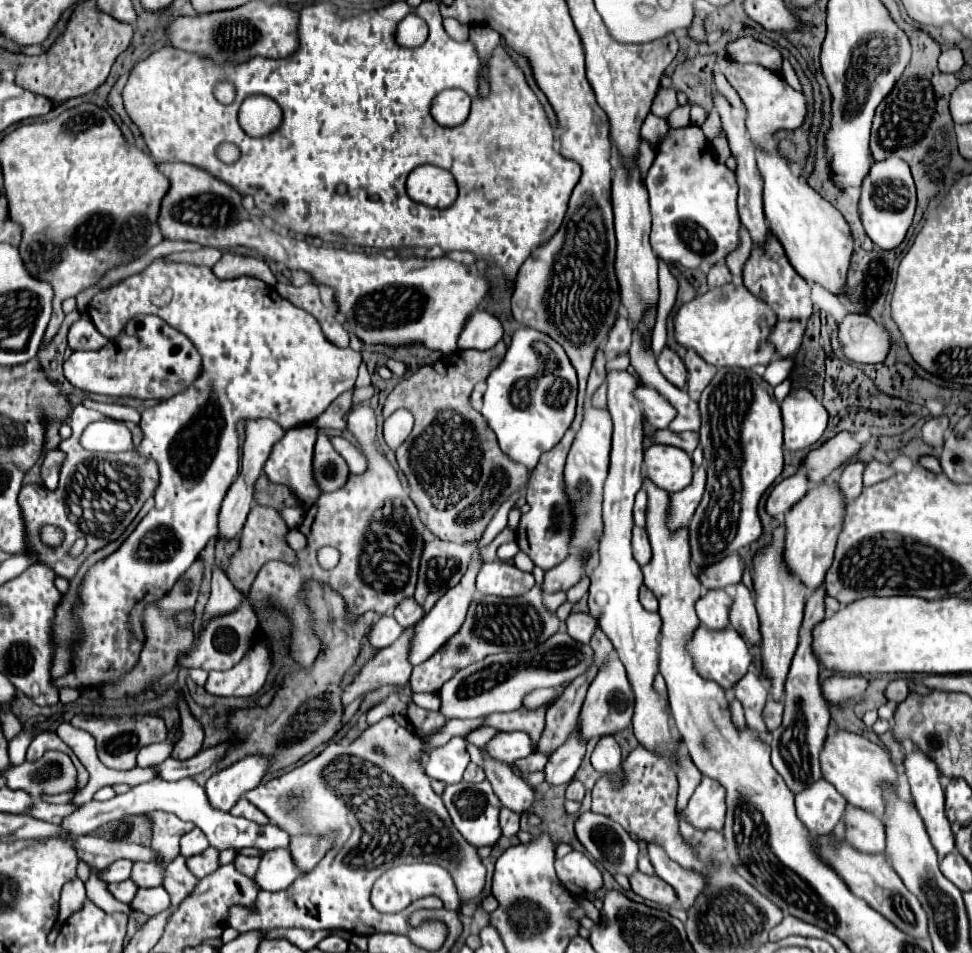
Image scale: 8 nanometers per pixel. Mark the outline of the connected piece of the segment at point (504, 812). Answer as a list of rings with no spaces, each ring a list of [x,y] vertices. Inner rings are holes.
[[[501,809],[501,815],[499,815],[499,825],[501,825],[501,833],[505,837],[511,837],[511,835],[517,835],[519,831],[519,815],[517,813],[509,813],[509,809]]]

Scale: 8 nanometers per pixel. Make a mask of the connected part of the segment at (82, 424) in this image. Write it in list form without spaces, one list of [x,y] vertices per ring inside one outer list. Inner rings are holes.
[[[78,404],[73,408],[69,416],[69,425],[72,429],[72,435],[66,440],[62,440],[59,448],[67,453],[65,465],[61,467],[59,474],[59,487],[55,491],[43,487],[43,485],[25,485],[19,491],[19,507],[25,519],[25,533],[27,533],[27,551],[37,555],[37,561],[47,565],[49,569],[53,569],[57,575],[71,579],[81,561],[85,561],[85,557],[97,549],[101,549],[103,545],[107,545],[109,541],[121,537],[121,533],[127,529],[127,525],[135,519],[135,515],[139,513],[139,509],[143,507],[143,503],[153,497],[157,485],[159,485],[159,469],[157,463],[153,459],[147,459],[143,455],[137,453],[137,449],[133,451],[125,451],[125,453],[93,453],[81,447],[79,439],[81,439],[81,431],[93,423],[103,419],[101,413],[87,409],[83,411],[82,404]],[[107,493],[111,493],[113,499],[121,499],[127,501],[131,505],[131,509],[117,509],[111,507],[107,503]],[[41,525],[57,525],[65,531],[65,541],[51,549],[47,545],[41,543],[39,539],[39,527]],[[83,537],[87,541],[83,553],[79,557],[73,557],[67,563],[67,549],[73,547],[75,539]]]

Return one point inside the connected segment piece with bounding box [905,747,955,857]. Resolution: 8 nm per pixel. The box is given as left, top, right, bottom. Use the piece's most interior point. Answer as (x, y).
(924, 778)

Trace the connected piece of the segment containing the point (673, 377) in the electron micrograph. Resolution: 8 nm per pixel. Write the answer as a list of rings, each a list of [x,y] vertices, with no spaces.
[[[665,347],[657,359],[657,367],[659,371],[663,373],[663,377],[667,381],[671,381],[675,387],[683,389],[685,387],[685,381],[687,381],[687,369],[685,369],[685,363],[683,359],[669,347]]]

